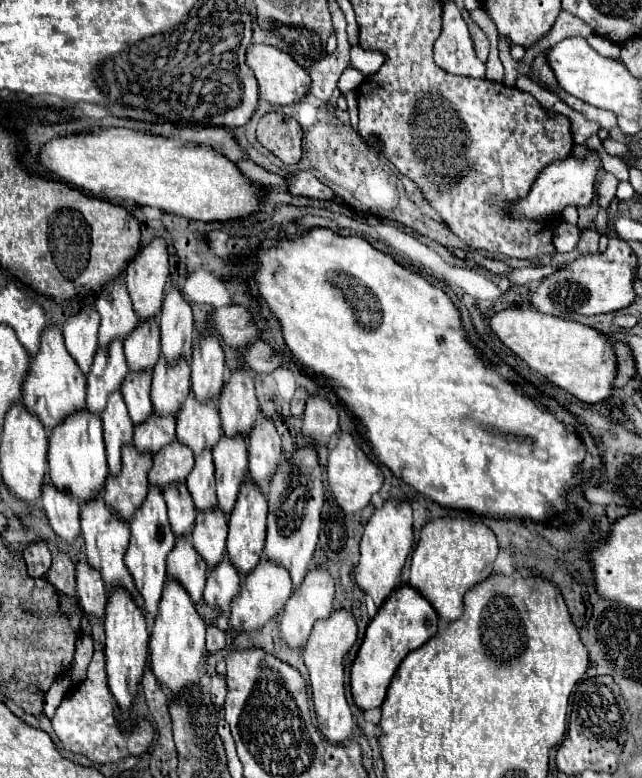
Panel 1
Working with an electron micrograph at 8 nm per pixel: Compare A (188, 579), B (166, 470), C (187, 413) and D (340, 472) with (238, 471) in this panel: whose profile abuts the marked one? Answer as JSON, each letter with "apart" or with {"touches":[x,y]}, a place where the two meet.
{"A":"apart","B":"apart","C":{"touches":[217,442]},"D":"apart"}

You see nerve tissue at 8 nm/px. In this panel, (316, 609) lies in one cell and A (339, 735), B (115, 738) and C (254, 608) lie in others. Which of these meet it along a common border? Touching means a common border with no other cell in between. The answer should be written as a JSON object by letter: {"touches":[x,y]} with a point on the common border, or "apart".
{"A":{"touches":[313,627]},"B":"apart","C":{"touches":[285,606]}}

